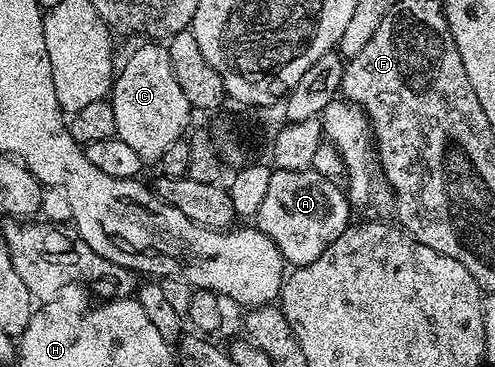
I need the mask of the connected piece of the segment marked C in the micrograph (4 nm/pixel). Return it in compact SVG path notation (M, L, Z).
M147 41L144 44L144 47L137 48L124 63L121 63L113 79L109 100L116 122L117 138L125 141L125 145L131 146L137 152L137 157L141 157L144 165L155 165L165 153L165 149L173 145L173 141L182 139L188 134L192 126L190 123L193 108L189 105L185 93L181 93L181 85L177 85L177 77L173 77L173 65L169 61L166 46L155 41Z

